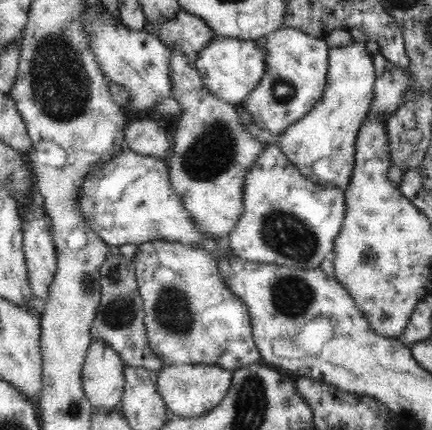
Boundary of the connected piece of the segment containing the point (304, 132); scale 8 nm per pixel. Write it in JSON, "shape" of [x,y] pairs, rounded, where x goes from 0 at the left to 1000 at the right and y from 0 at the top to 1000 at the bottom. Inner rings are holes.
{"shape":[[[826,95],[766,114],[757,195],[745,226],[713,263],[641,314],[634,333],[708,416],[801,440],[822,386],[826,309],[859,253],[870,137],[847,116],[845,102],[829,102]]]}

